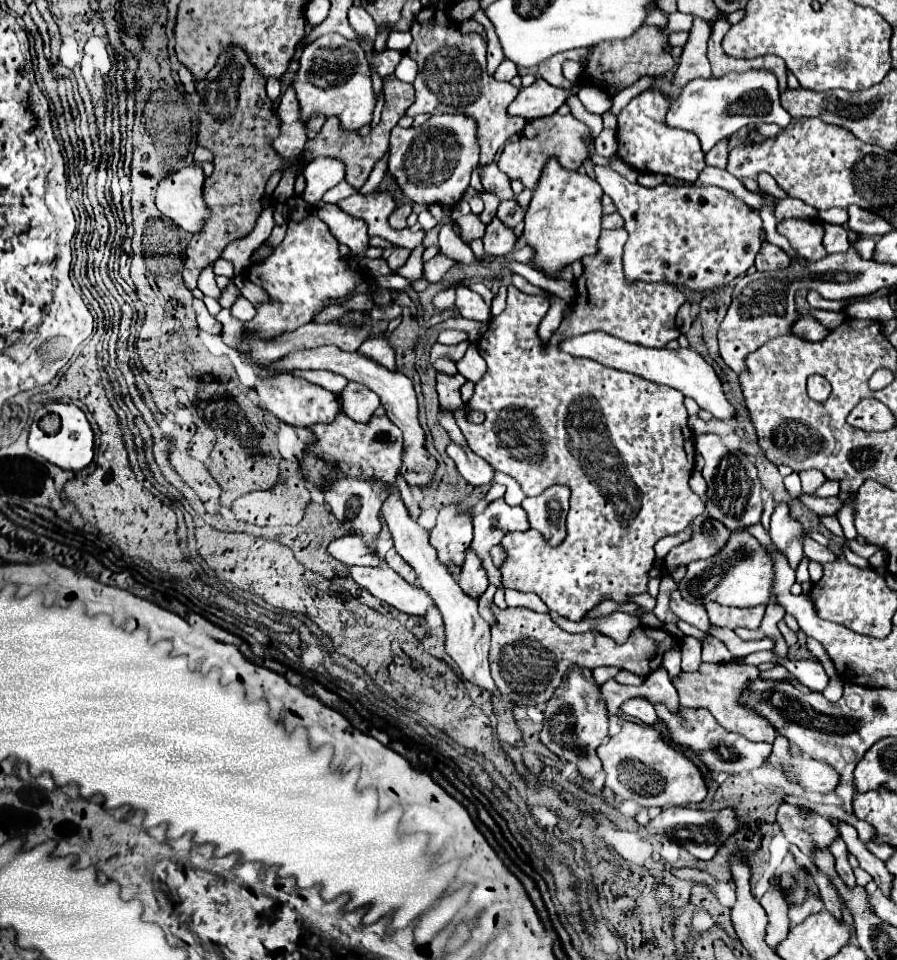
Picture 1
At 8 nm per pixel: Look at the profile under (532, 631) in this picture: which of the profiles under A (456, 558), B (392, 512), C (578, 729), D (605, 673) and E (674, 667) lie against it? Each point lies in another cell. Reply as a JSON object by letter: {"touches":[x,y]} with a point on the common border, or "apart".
{"A":"apart","B":{"touches":[488,662]},"C":{"touches":[564,677]},"D":{"touches":[607,666]},"E":{"touches":[665,652]}}

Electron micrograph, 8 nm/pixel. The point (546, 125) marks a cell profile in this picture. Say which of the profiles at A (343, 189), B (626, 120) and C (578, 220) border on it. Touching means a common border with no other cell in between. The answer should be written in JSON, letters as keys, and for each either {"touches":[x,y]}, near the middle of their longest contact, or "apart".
{"A":"apart","B":"apart","C":{"touches":[558,164]}}

